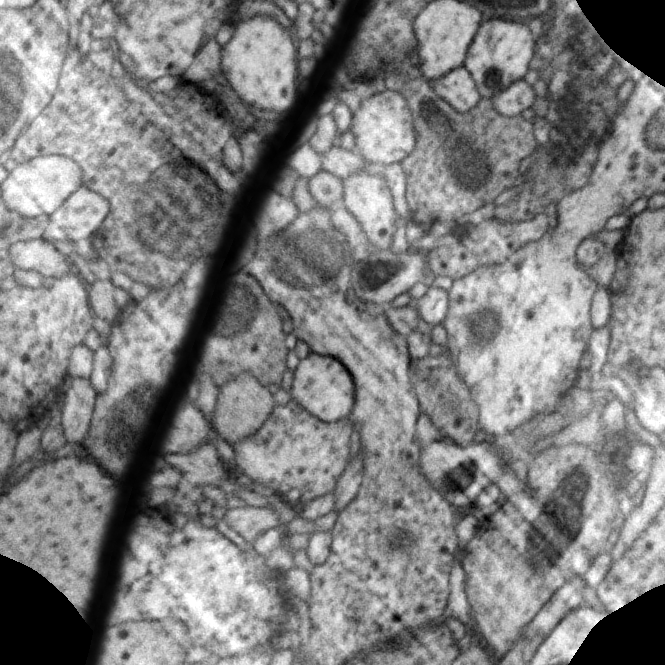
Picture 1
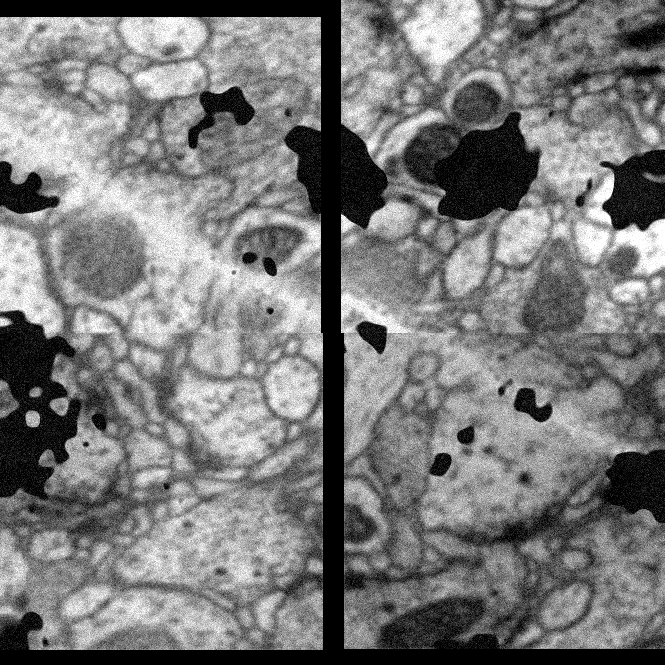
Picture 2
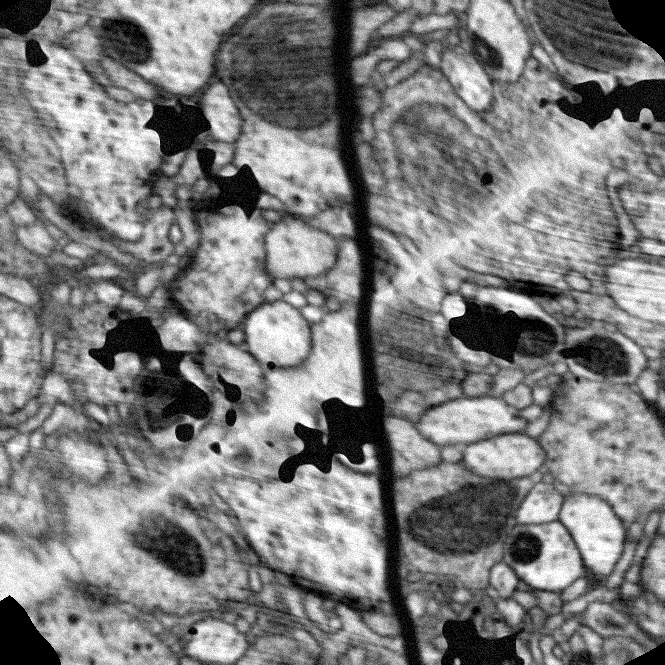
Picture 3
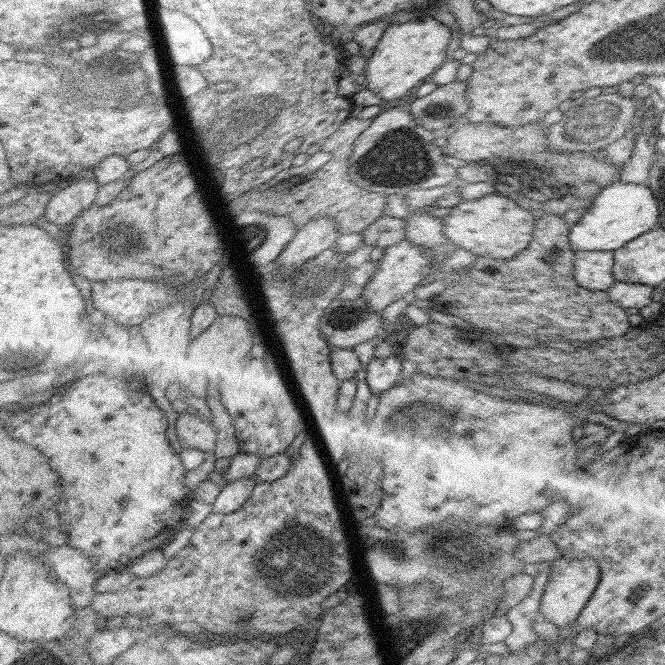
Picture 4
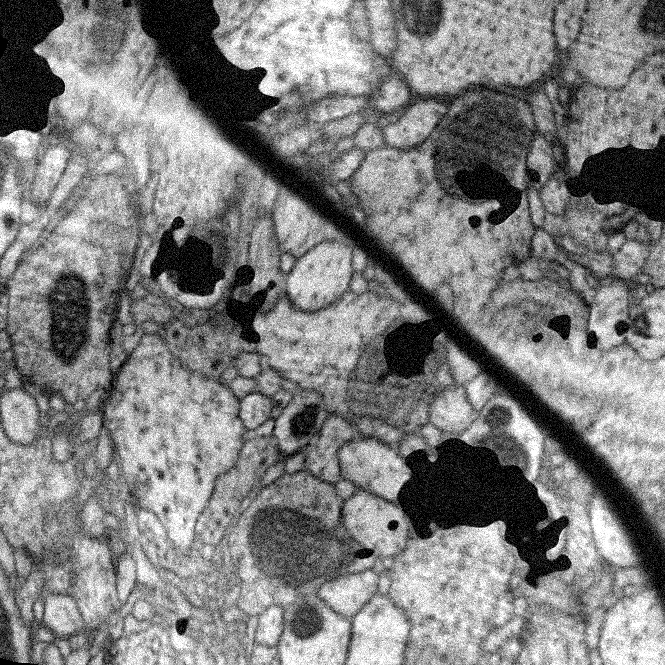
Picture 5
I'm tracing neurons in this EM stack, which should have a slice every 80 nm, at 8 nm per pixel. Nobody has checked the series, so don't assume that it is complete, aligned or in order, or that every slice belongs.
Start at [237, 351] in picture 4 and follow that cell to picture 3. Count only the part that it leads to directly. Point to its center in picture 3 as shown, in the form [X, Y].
[294, 251]

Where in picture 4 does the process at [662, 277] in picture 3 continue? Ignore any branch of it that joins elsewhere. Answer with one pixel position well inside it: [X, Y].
[410, 52]

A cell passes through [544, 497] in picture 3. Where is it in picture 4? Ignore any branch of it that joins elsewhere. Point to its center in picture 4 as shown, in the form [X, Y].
[595, 266]

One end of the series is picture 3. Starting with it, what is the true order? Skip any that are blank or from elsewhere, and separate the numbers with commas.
3, 5, 2, 1, 4

